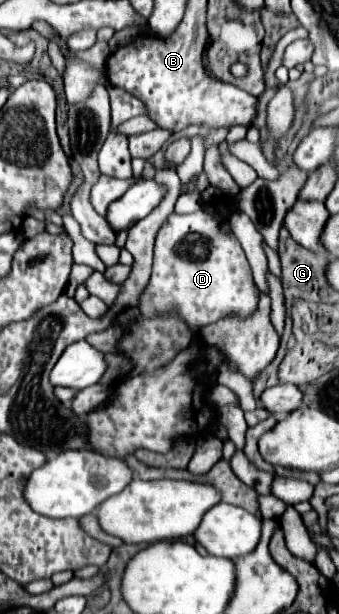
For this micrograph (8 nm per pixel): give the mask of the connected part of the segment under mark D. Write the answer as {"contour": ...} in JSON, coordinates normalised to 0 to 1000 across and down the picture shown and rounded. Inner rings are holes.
{"contour":[[[507,345],[460,381],[454,436],[407,489],[413,508],[425,515],[454,515],[519,502],[531,515],[584,537],[684,508],[737,511],[755,492],[761,472],[743,459],[726,414],[684,381],[655,381],[649,358],[608,345]]]}

